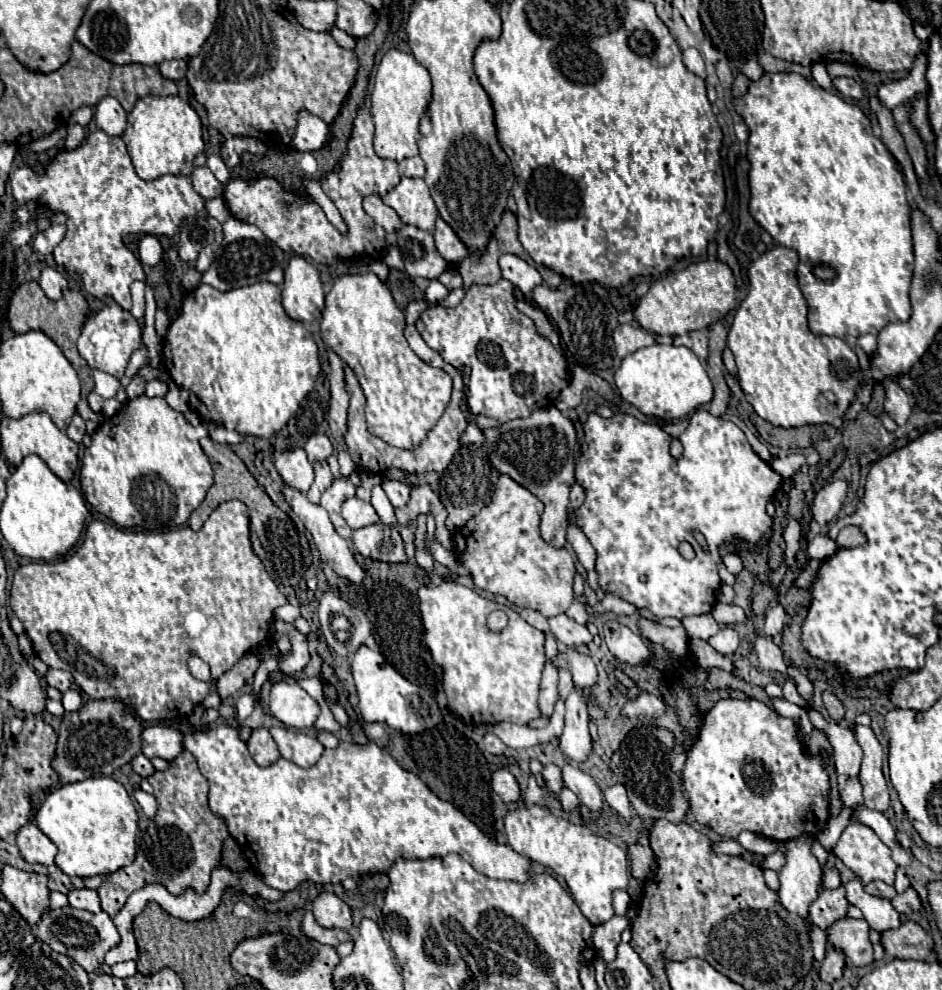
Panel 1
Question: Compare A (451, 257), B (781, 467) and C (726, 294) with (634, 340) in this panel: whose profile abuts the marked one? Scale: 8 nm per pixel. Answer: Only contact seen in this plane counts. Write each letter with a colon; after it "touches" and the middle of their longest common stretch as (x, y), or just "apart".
A: apart
B: apart
C: touches (643, 328)

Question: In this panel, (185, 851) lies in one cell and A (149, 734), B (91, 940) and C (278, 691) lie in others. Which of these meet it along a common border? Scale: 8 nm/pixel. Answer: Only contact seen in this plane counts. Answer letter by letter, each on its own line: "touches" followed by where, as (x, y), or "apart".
A: touches (176, 755)
B: touches (107, 914)
C: apart

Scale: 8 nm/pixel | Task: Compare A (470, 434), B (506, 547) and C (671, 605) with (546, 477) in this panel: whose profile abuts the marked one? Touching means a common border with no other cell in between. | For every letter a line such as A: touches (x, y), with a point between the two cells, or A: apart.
A: touches (483, 437)
B: touches (542, 511)
C: touches (574, 471)

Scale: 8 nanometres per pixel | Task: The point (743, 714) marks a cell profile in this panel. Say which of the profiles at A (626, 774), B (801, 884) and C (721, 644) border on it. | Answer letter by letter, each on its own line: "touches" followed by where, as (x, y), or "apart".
A: touches (685, 794)
B: touches (799, 836)
C: apart

